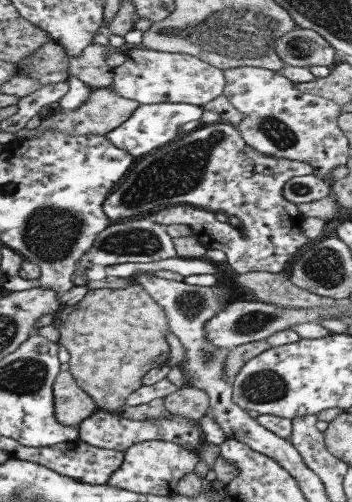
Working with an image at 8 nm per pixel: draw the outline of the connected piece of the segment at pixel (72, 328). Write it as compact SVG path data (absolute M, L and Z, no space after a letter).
M131 283L121 289L89 289L75 306L62 305L53 320L60 332L57 343L69 352L69 371L76 383L99 408L113 412L125 405L129 394L143 386L143 376L162 361L167 361L169 344L165 336L171 331L167 314L141 285Z

